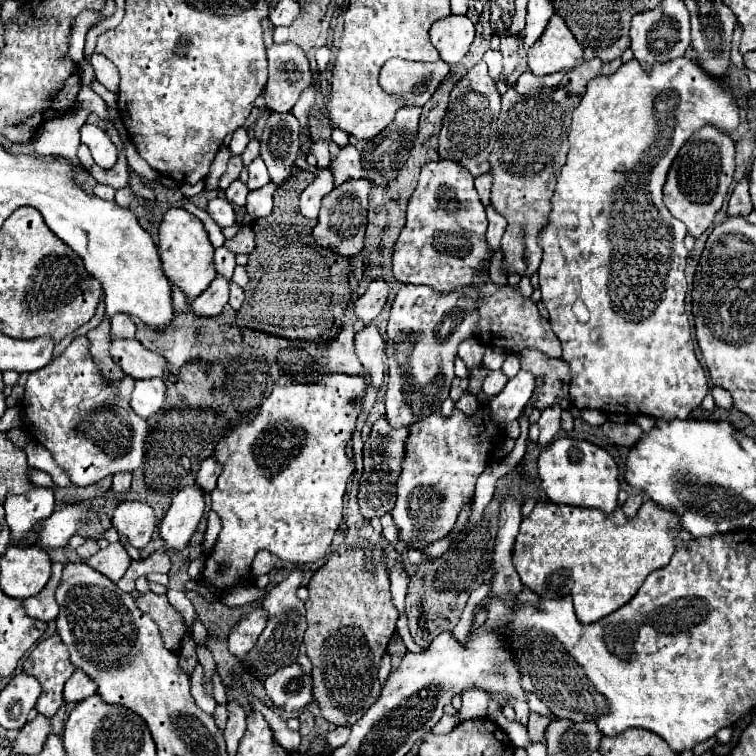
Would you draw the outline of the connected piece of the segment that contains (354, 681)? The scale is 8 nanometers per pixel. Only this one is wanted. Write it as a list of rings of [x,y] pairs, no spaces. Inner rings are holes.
[[[378,543],[374,545],[372,557],[376,561],[374,569],[364,563],[362,551],[338,549],[328,557],[328,563],[314,573],[312,585],[308,585],[308,629],[304,645],[314,665],[314,699],[322,709],[322,717],[334,725],[352,725],[354,719],[362,717],[362,711],[378,699],[380,661],[396,631],[398,611],[392,605],[390,579]]]

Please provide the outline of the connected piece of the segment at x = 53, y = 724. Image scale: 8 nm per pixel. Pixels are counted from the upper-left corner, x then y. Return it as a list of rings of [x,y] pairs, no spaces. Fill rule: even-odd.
[[[62,703],[62,707],[58,709],[58,713],[54,717],[38,715],[34,721],[28,721],[26,727],[22,727],[20,735],[14,741],[12,755],[36,755],[36,753],[40,753],[44,739],[50,733],[54,733],[54,735],[62,733],[66,707],[68,707],[68,703]]]

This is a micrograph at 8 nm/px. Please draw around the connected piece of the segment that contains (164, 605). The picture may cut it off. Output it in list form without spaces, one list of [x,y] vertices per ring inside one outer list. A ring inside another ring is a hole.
[[[146,593],[146,595],[140,595],[136,599],[136,603],[160,627],[162,641],[168,647],[168,651],[176,653],[180,649],[180,641],[182,641],[182,635],[186,633],[186,627],[182,623],[182,617],[178,615],[178,611],[168,603],[166,595]]]

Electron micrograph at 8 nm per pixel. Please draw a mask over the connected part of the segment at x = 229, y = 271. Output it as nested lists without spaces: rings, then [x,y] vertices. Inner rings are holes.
[[[224,246],[216,248],[214,251],[214,264],[218,275],[226,275],[226,279],[232,279],[236,267],[236,254]]]

